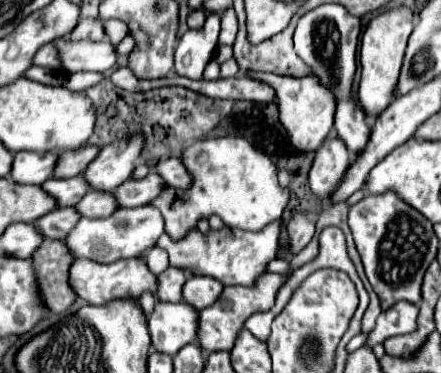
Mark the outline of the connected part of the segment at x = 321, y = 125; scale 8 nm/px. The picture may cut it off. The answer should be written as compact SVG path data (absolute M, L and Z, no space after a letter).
M252 73L252 77L266 81L270 87L276 89L276 97L280 103L280 123L286 127L290 143L298 151L316 151L334 127L334 113L336 113L334 93L326 85L322 85L314 75L292 79L292 77L280 77L280 75Z

